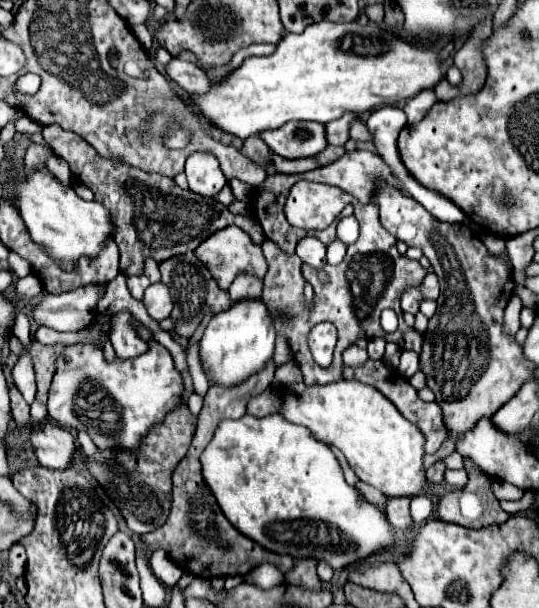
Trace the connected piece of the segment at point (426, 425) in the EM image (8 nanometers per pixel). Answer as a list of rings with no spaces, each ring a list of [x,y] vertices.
[[[368,360],[364,366],[356,366],[356,368],[352,368],[352,366],[344,366],[344,378],[346,380],[360,380],[360,382],[364,382],[364,384],[370,384],[370,386],[374,386],[376,390],[380,390],[398,410],[400,410],[400,414],[406,418],[406,420],[410,420],[422,434],[424,434],[424,450],[428,452],[428,454],[434,454],[438,448],[440,448],[440,444],[446,440],[446,428],[444,428],[444,422],[442,422],[442,412],[440,412],[440,406],[436,404],[436,402],[422,402],[420,398],[418,398],[418,394],[416,394],[416,390],[410,386],[410,382],[404,378],[404,376],[400,376],[394,368],[390,368],[390,366],[386,366],[384,362],[374,362],[374,360]]]

